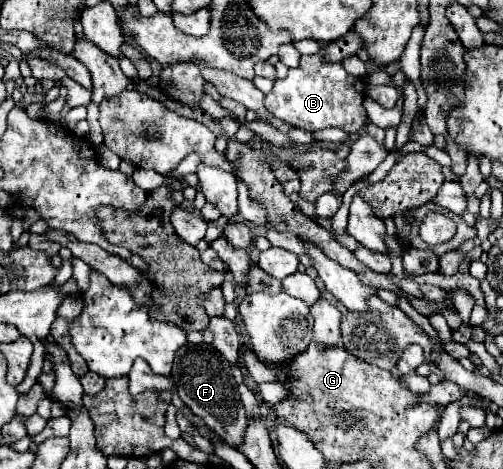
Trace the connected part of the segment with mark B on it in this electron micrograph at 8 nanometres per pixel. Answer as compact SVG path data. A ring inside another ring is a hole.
M320 46L316 54L302 56L300 66L290 68L286 78L276 80L272 92L266 94L266 110L280 120L286 120L288 124L308 132L318 132L334 126L356 134L366 124L366 110L362 106L366 84L362 78L348 74L340 62L326 62L324 54L326 46Z

